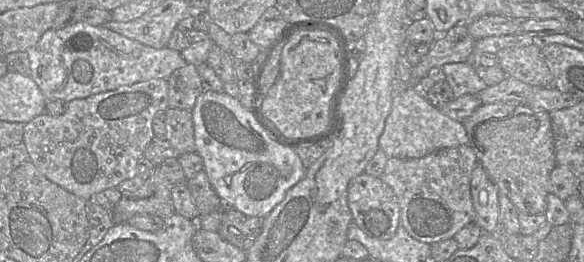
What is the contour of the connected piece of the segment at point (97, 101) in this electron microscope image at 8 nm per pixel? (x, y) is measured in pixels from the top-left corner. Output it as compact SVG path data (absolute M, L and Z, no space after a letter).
M150 79L84 99L75 99L69 102L65 113L59 116L43 112L25 124L23 142L30 160L47 179L70 193L93 202L97 193L117 188L123 181L137 175L138 161L155 136L153 118L158 112L168 108L167 79Z

